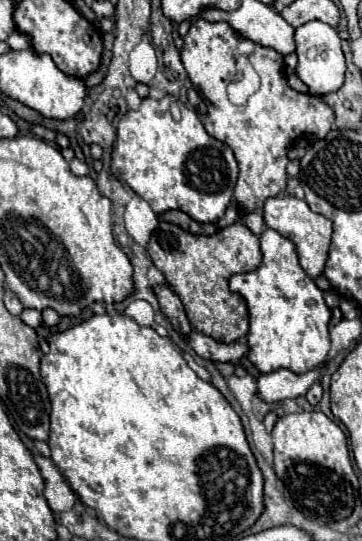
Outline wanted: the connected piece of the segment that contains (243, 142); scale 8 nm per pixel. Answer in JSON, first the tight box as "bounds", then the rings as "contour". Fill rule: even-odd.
{"bounds":[181,20,335,214],"contour":[[[193,20],[185,36],[181,60],[191,84],[207,102],[205,130],[213,138],[231,146],[239,162],[239,180],[235,186],[235,202],[239,210],[245,214],[261,212],[267,198],[285,190],[287,148],[303,134],[325,138],[335,122],[333,110],[319,96],[299,94],[289,88],[283,76],[283,56],[273,48],[249,42],[247,38],[237,38],[237,32],[227,22]],[[239,56],[245,56],[261,76],[261,90],[249,96],[245,106],[233,106],[227,100],[227,84],[233,80],[233,66]]]}

